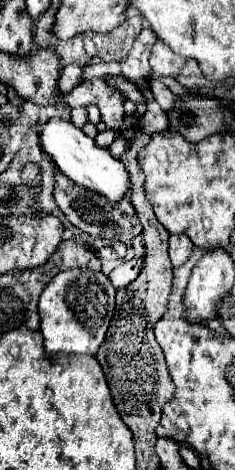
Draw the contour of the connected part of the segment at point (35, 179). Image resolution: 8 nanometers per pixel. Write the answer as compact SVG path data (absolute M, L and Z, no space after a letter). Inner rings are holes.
M28 163L28 165L24 165L24 167L22 167L22 171L20 171L20 175L22 175L22 179L24 179L30 187L40 189L42 171L40 171L40 167L38 167L36 163Z

